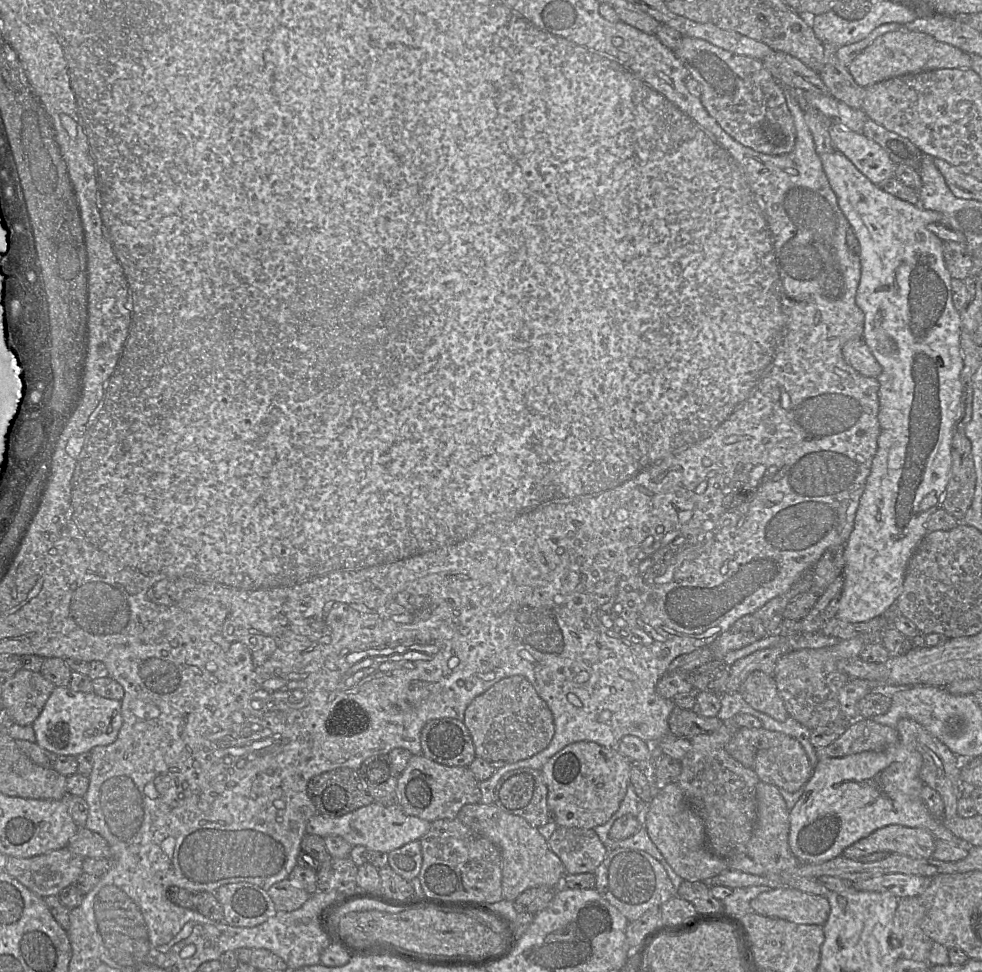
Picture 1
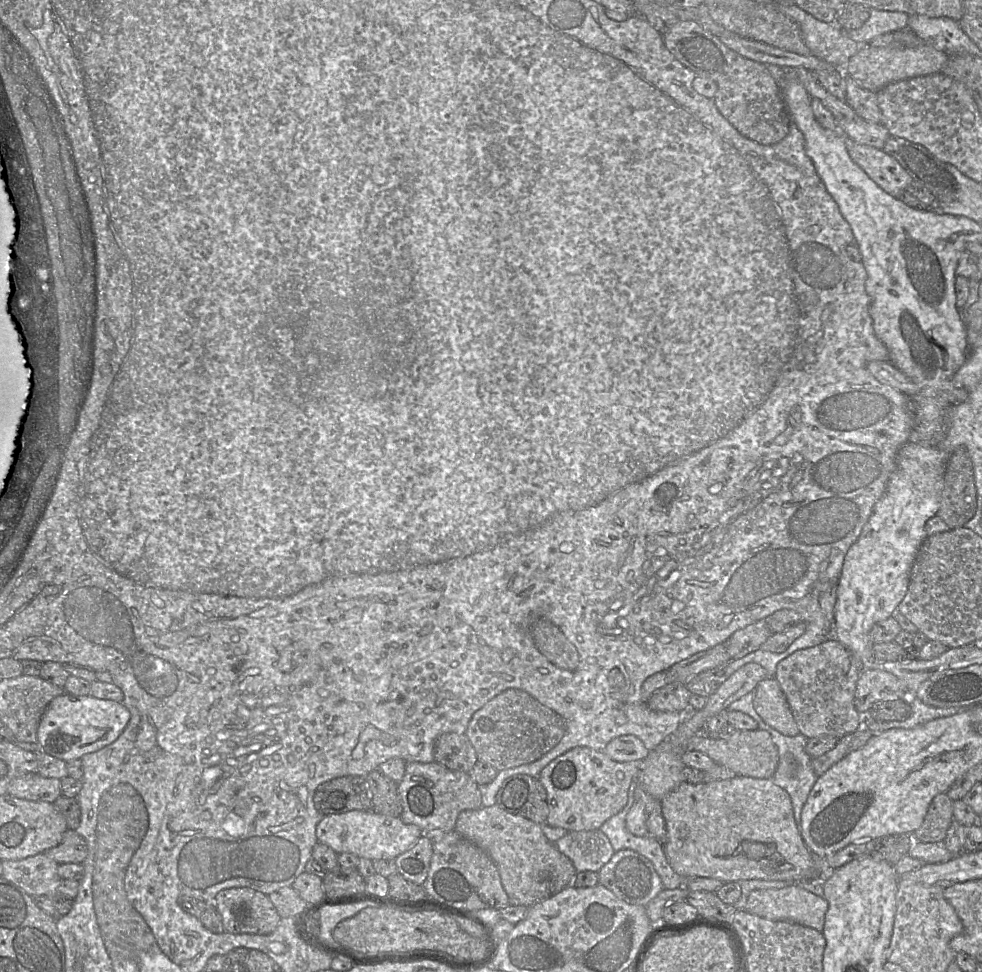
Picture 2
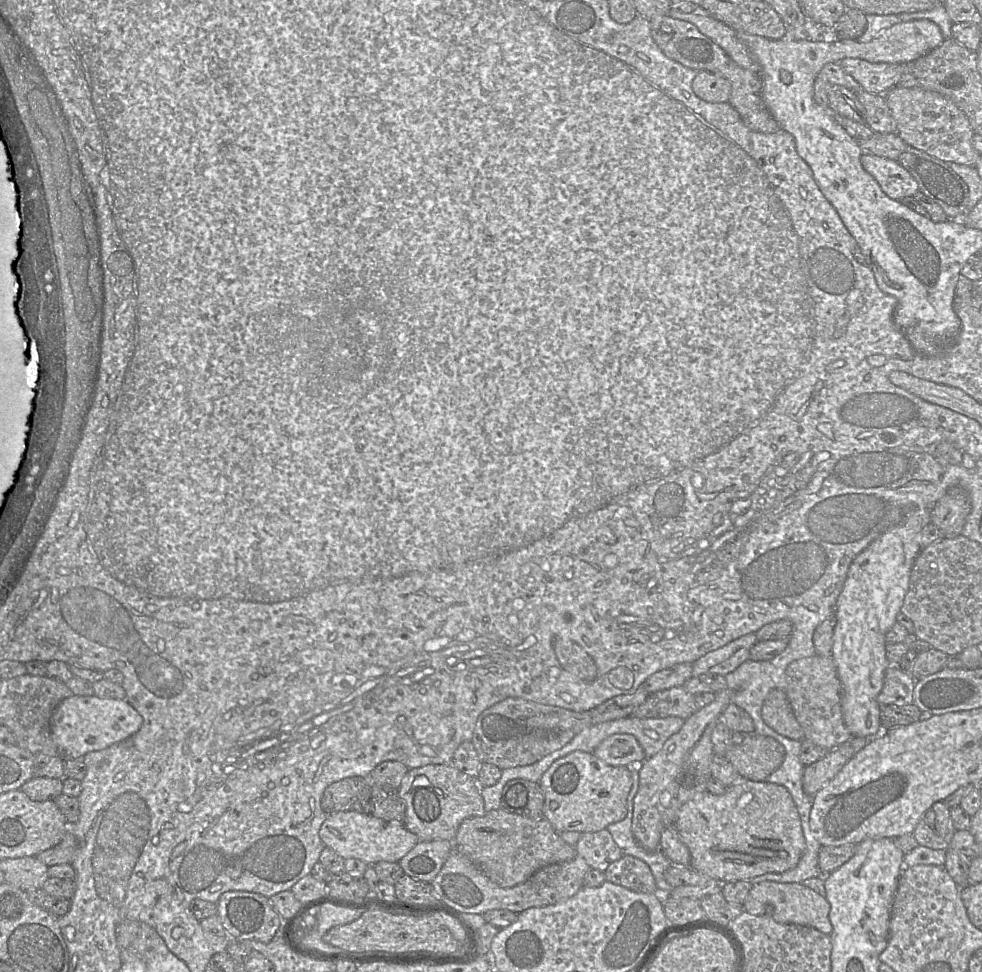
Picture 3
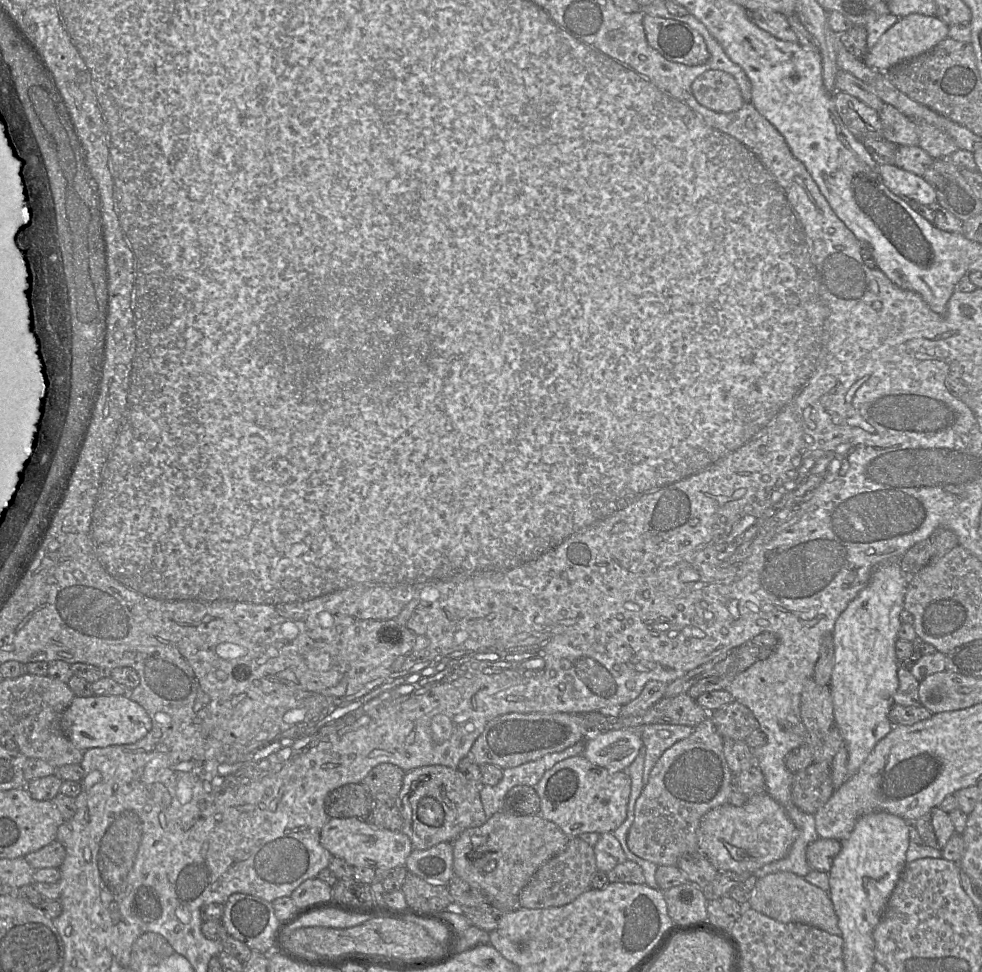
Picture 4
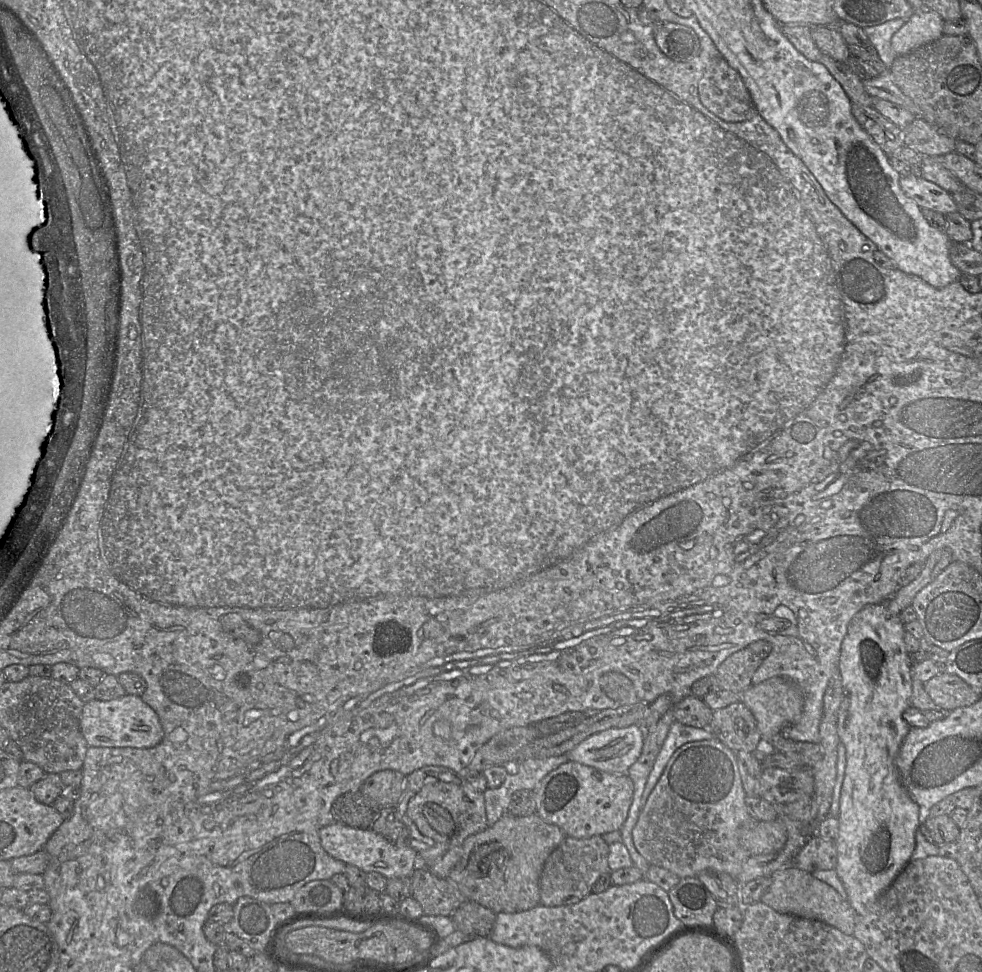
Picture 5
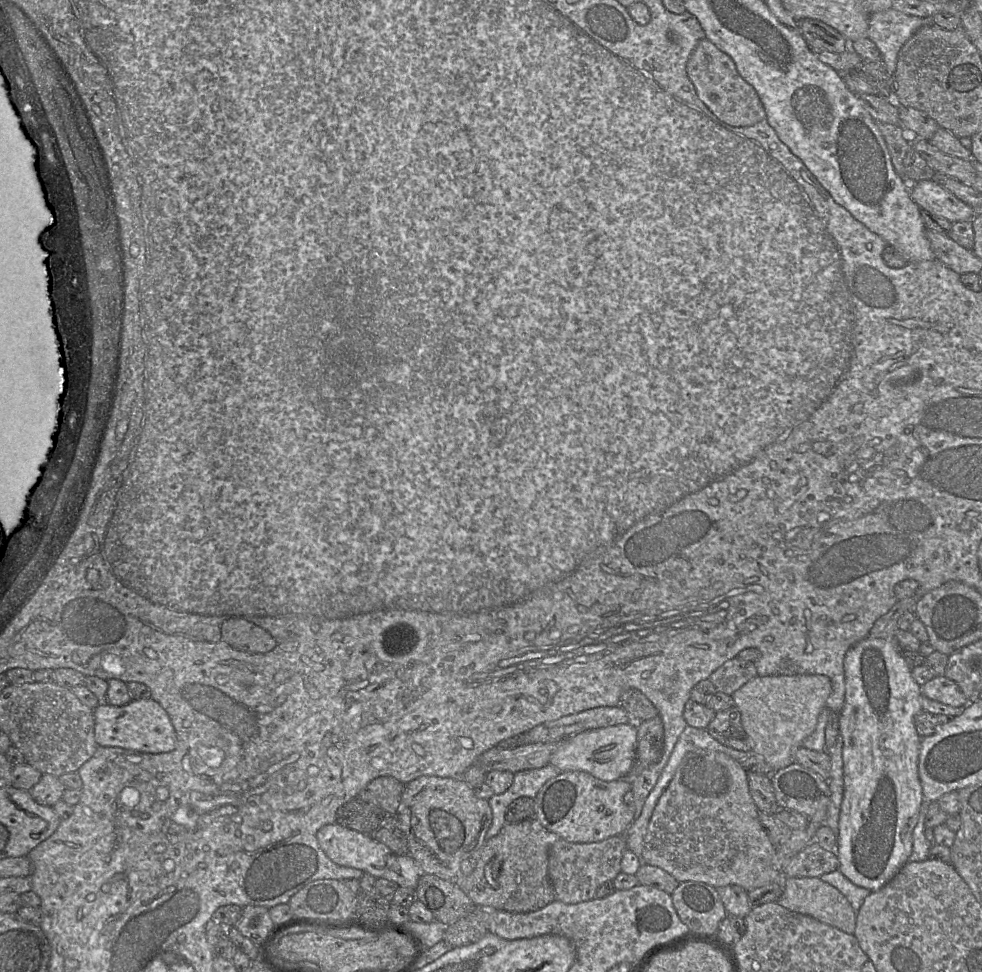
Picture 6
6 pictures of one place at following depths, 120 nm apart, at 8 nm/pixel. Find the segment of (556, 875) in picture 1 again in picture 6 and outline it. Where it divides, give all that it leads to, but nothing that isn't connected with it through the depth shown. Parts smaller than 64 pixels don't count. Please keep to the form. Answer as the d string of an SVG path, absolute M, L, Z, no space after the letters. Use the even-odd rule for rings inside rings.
M536 818L505 824L493 838L486 840L474 855L475 868L469 875L455 875L448 880L456 883L477 907L526 913L539 910L555 900L555 891L548 875L548 857L552 845L560 837L547 830Z

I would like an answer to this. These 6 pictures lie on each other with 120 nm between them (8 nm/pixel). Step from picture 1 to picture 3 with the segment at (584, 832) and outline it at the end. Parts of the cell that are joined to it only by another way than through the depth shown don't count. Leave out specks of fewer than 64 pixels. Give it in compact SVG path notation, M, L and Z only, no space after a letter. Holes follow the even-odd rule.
M606 828L597 832L582 833L574 848L577 855L582 857L591 869L602 872L610 863L624 855Z

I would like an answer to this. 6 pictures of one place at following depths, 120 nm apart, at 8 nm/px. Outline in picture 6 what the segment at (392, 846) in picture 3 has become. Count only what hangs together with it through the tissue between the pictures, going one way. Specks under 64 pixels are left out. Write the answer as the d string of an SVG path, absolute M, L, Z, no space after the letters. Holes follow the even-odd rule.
M333 823L325 825L316 834L318 843L330 860L339 866L356 868L375 878L385 878L399 887L416 889L422 872L410 855L397 855L385 844L361 832Z

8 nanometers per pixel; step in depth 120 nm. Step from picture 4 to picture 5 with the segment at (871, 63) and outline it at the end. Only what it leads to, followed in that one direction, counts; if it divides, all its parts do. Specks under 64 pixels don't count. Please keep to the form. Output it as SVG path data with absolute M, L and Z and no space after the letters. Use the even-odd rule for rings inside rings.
M931 10L914 11L907 22L893 35L891 48L897 56L933 42L943 35L943 19Z

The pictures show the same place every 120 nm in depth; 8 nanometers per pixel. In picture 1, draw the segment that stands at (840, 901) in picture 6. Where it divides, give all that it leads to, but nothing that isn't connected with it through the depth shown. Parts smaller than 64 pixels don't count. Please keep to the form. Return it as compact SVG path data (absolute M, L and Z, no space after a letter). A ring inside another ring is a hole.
M795 888L763 892L751 900L750 906L759 915L796 924L824 925L830 914L825 895L809 894Z

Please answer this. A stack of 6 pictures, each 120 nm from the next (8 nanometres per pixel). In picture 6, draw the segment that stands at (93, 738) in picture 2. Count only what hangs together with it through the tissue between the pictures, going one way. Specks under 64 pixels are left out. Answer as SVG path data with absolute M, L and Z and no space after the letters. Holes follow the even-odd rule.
M152 698L132 699L122 706L107 702L94 710L94 739L98 746L119 747L141 753L166 753L175 749L177 737L165 709Z

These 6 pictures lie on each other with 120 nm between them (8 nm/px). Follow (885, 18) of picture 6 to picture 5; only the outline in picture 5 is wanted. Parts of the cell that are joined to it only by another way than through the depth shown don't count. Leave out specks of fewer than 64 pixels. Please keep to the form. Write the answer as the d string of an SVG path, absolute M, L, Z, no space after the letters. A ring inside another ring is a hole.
M895 18L876 26L863 28L879 58L889 69L897 57L891 48L893 35L907 22L906 18Z

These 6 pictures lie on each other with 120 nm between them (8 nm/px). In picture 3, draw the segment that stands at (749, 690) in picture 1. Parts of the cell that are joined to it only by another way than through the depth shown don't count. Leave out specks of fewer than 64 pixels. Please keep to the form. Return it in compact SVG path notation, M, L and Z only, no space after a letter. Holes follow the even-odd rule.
M772 689L761 709L763 721L778 734L793 740L804 740L804 730L798 723L785 691Z

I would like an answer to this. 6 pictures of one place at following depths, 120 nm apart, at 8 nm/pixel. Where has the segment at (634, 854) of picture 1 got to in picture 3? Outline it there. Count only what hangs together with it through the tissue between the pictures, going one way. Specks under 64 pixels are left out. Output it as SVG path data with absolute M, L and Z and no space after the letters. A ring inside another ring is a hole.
M623 855L609 864L605 880L638 893L655 893L657 885L650 867L642 860Z

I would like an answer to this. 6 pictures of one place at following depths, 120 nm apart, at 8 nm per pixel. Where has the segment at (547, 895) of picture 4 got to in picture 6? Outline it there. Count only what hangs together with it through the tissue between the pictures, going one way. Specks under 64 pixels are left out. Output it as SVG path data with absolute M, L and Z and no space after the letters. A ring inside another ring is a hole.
M624 835L609 837L593 843L573 843L558 839L549 850L548 875L555 891L555 900L565 904L576 904L595 898L597 889L607 881L613 881L621 871L621 860L627 843Z

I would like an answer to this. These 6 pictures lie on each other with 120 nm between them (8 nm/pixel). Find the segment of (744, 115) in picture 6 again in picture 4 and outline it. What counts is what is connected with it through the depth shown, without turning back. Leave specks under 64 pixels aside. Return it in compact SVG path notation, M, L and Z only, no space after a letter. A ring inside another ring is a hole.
M706 70L693 81L691 88L696 100L715 112L736 112L745 104L734 77L721 70Z

